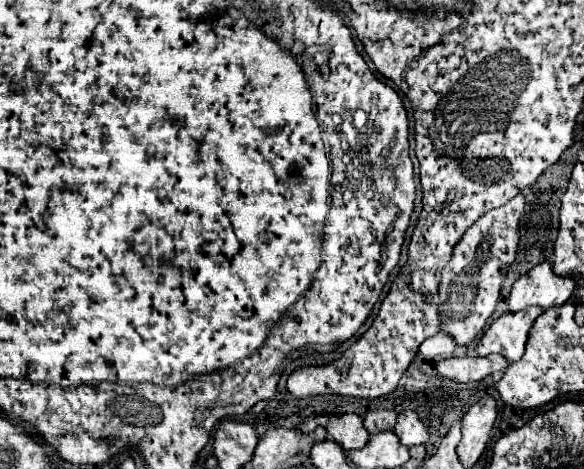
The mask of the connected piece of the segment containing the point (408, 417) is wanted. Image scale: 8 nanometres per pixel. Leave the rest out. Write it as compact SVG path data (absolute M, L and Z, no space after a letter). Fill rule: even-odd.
M406 410L406 412L402 412L398 416L394 432L400 438L400 442L404 446L408 446L408 448L420 446L420 444L428 442L428 430L426 430L426 426L420 422L418 414L412 412L412 410Z

